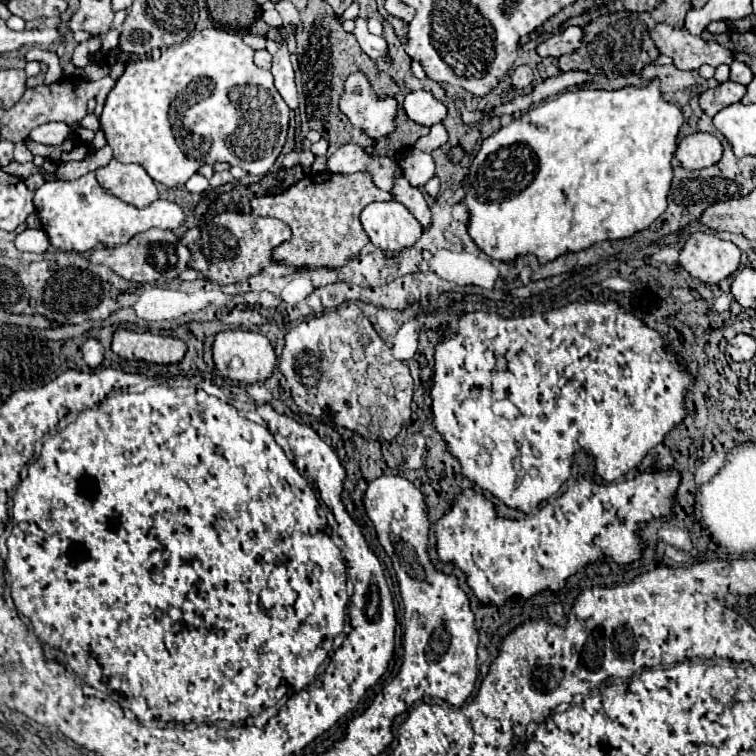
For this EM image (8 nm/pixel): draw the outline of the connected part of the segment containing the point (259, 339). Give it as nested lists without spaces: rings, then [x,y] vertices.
[[[226,330],[218,332],[214,340],[214,362],[216,368],[238,382],[264,382],[276,364],[276,354],[270,340],[260,332],[250,330]]]

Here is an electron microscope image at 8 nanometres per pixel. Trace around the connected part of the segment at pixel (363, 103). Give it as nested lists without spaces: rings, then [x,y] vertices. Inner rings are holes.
[[[354,72],[346,78],[344,92],[340,96],[340,112],[350,120],[350,124],[354,128],[364,130],[374,140],[382,140],[390,132],[388,132],[388,126],[378,124],[378,104],[380,102],[376,102],[368,94],[364,94],[364,96],[354,94],[356,92],[356,82],[368,82],[368,78],[364,78],[358,72]]]

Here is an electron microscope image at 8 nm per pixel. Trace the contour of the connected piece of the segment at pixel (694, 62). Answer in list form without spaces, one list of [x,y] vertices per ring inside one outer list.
[[[656,24],[650,36],[660,54],[672,58],[678,70],[698,70],[702,64],[720,66],[734,60],[730,50],[722,48],[718,42],[706,42],[700,36],[692,36],[686,28],[676,30],[668,24]]]

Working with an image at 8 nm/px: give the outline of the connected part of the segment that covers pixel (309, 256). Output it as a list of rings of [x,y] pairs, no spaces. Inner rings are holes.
[[[368,172],[354,174],[310,174],[286,192],[276,196],[252,198],[252,212],[258,216],[274,216],[292,228],[292,238],[274,250],[274,258],[290,266],[308,268],[340,268],[348,262],[348,256],[358,254],[368,242],[368,234],[360,224],[360,212],[370,202],[393,200],[390,192],[374,186]]]

